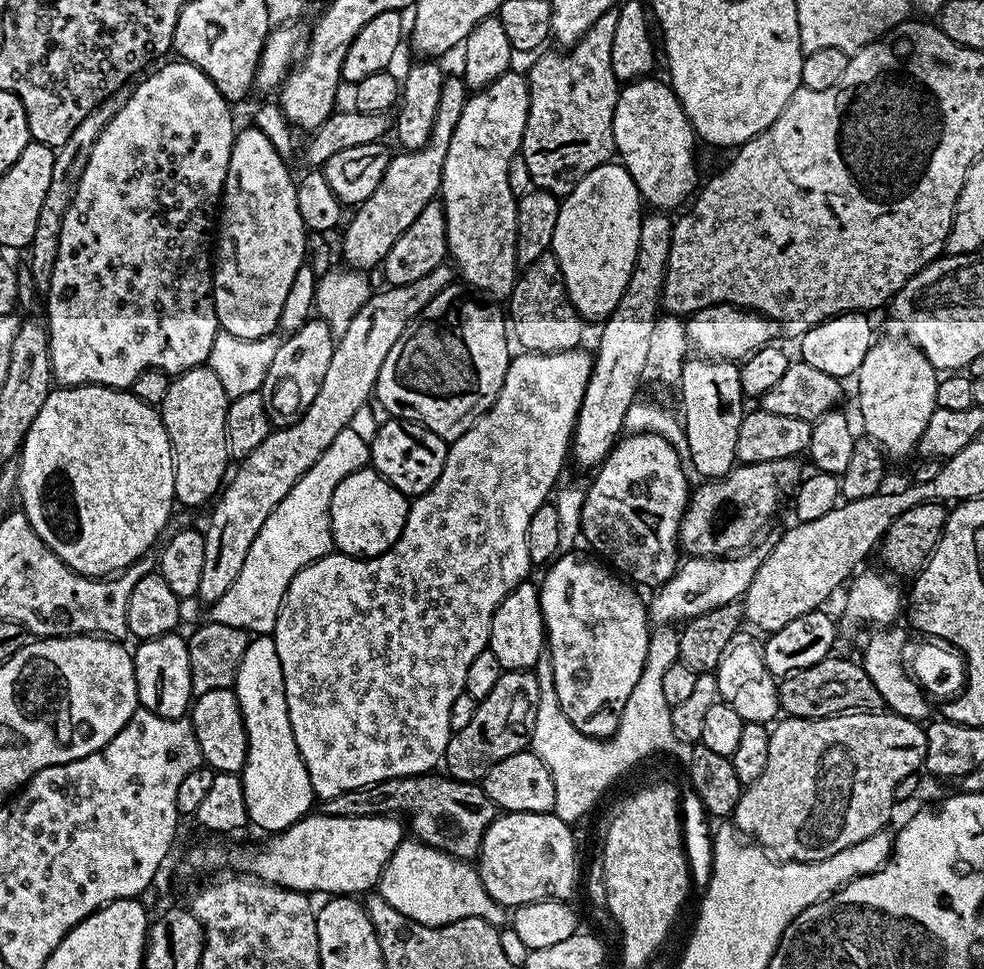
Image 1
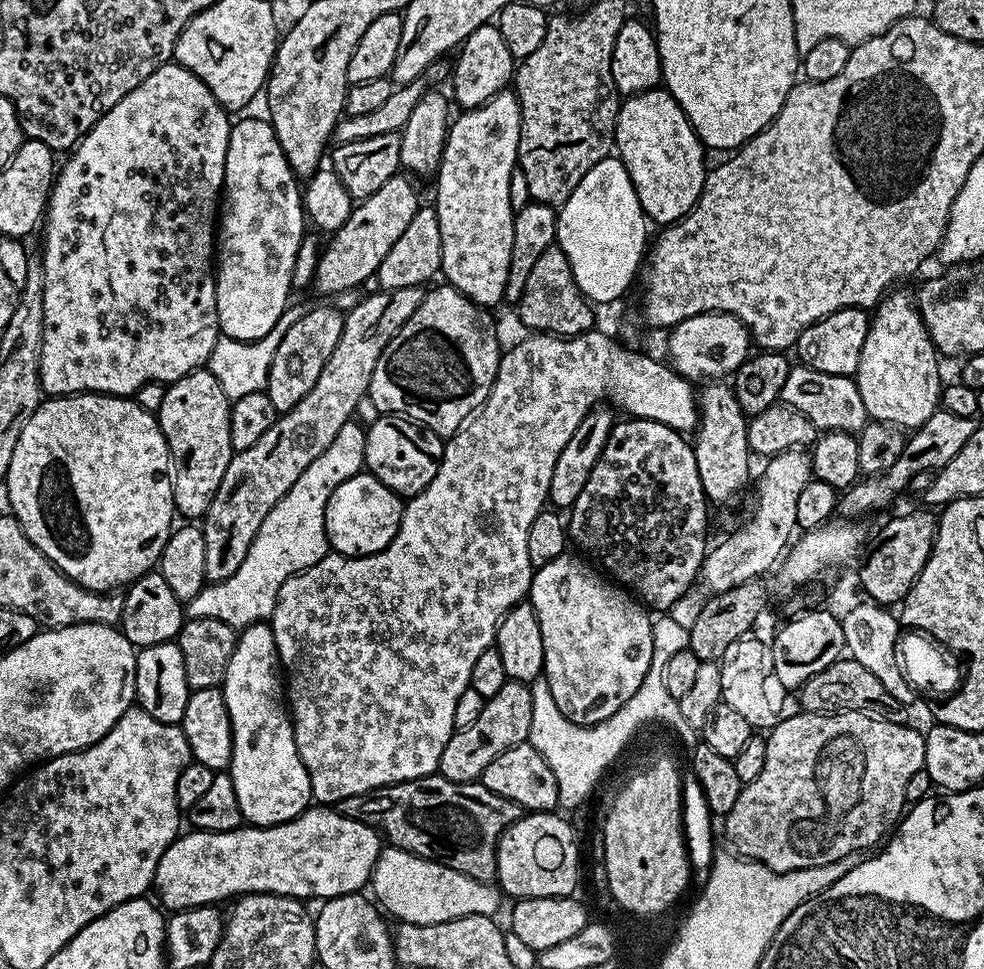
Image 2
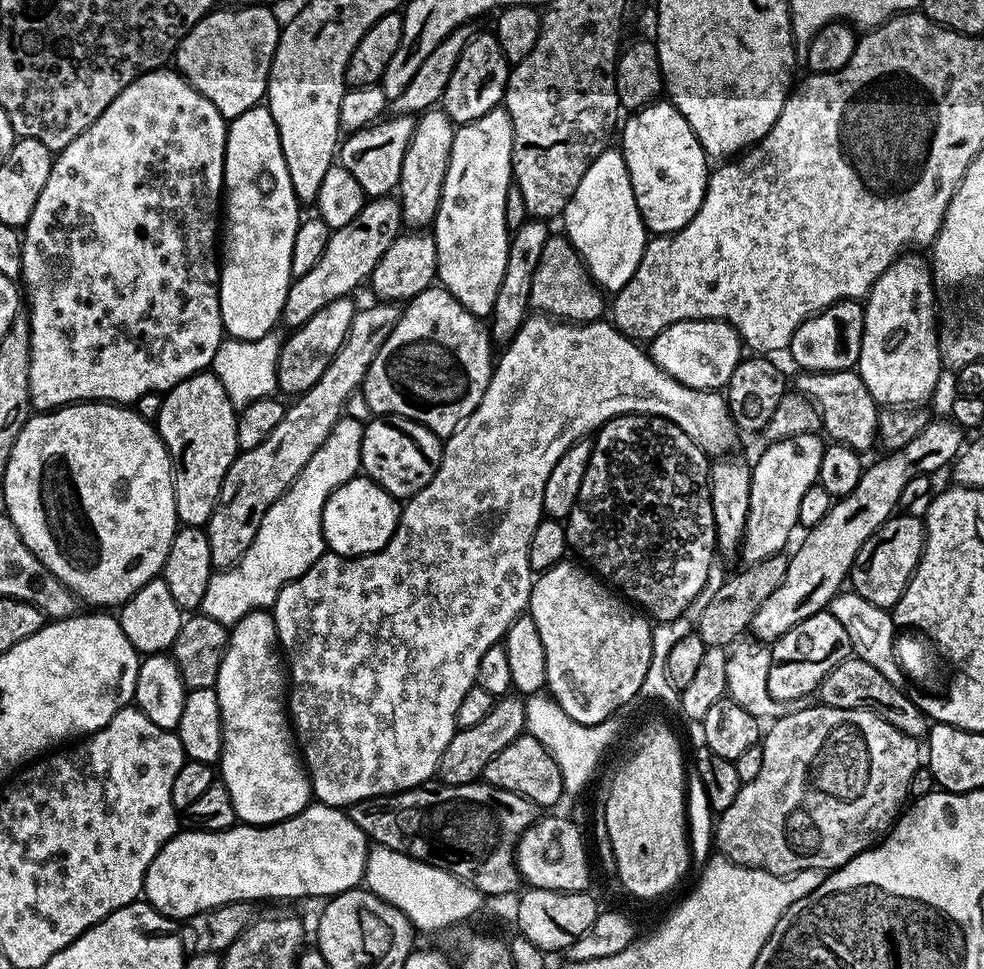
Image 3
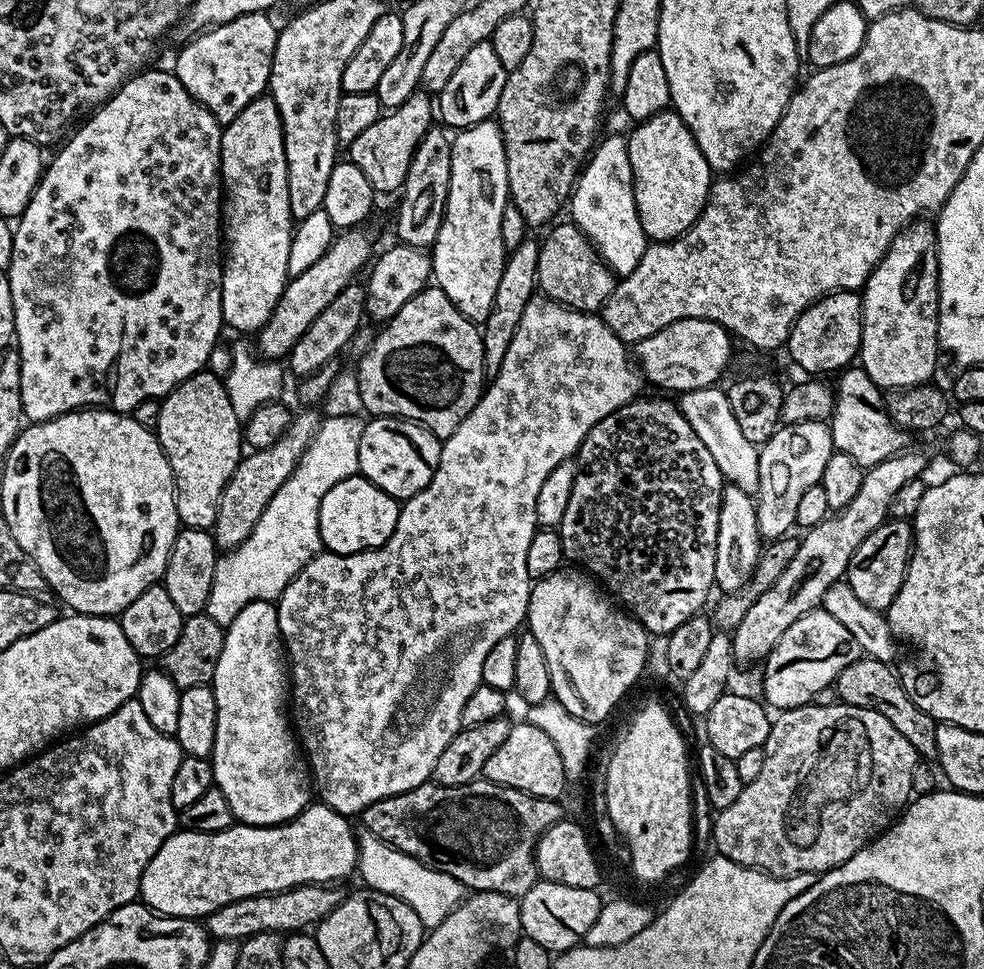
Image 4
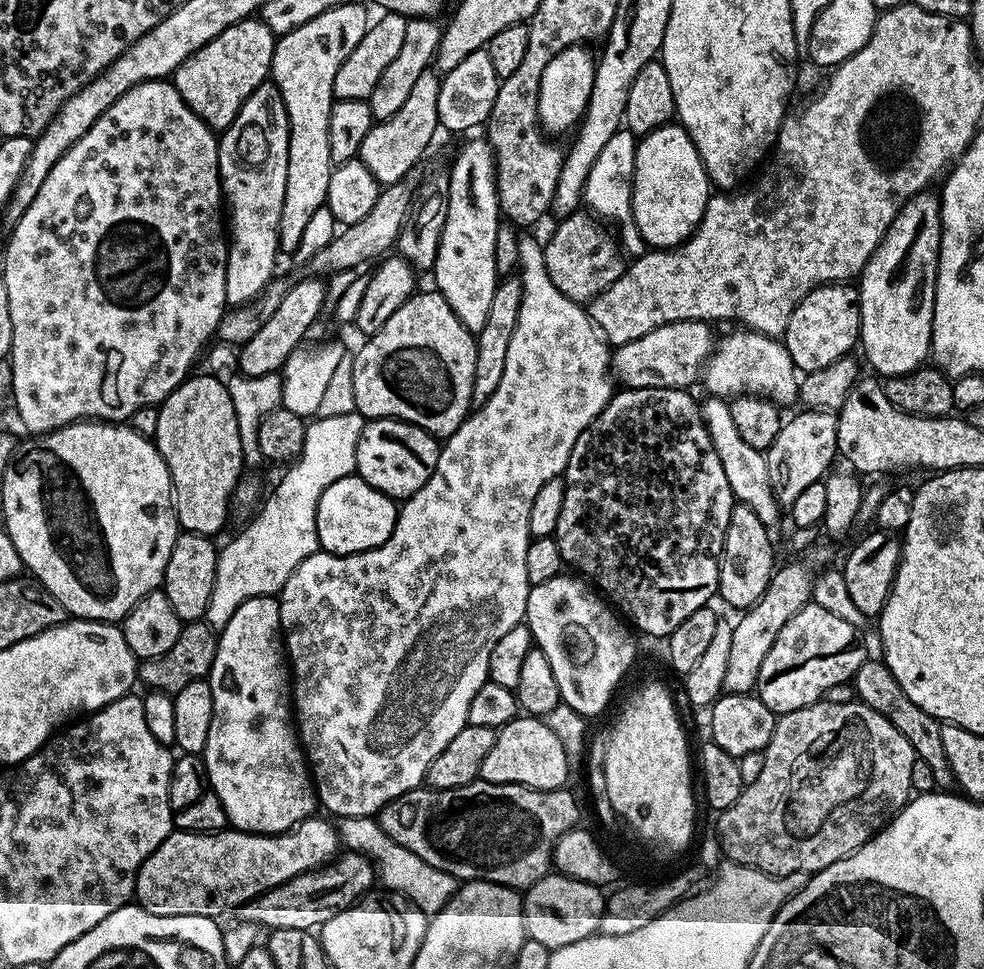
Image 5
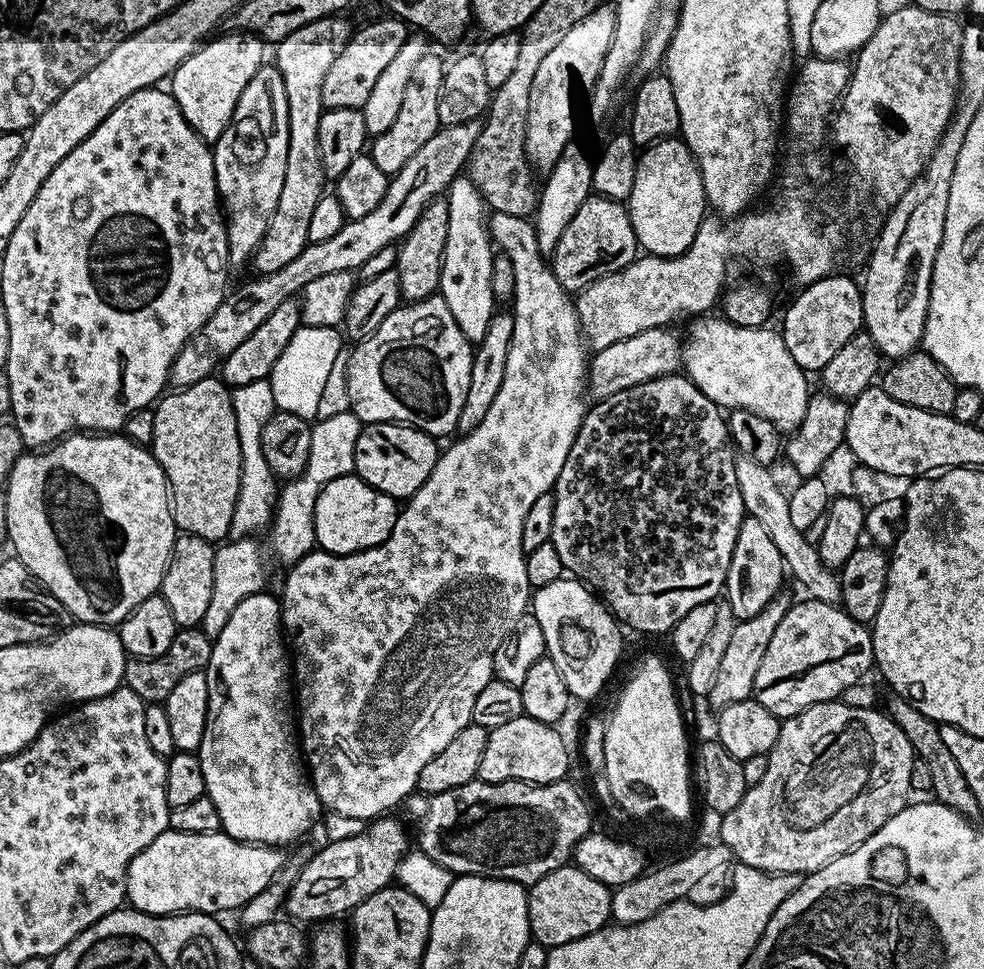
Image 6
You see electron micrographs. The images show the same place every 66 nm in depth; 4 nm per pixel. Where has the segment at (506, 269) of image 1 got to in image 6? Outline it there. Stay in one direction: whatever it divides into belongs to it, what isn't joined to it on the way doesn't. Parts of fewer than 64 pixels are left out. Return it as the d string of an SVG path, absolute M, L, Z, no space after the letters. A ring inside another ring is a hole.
M467 175L457 176L446 193L448 202L448 229L446 230L446 250L442 258L442 278L438 295L450 306L458 330L475 346L482 342L490 326L494 311L494 301L490 290L490 270L494 255L494 241L486 223L484 197L475 181Z

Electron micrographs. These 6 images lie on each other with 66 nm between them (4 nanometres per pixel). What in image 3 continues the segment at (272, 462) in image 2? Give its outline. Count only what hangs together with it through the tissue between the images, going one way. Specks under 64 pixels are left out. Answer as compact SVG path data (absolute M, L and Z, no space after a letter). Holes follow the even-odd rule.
M381 301L373 305L357 309L354 322L350 322L348 341L340 347L338 354L334 354L322 378L318 378L310 390L300 393L295 402L287 405L282 422L270 430L266 442L254 446L254 450L240 452L230 470L226 470L218 502L206 525L213 569L232 568L242 558L242 554L250 550L250 542L254 542L254 534L258 534L258 526L262 526L266 510L270 510L276 499L292 485L294 478L302 474L306 462L314 458L314 450L326 442L330 430L334 430L339 422L342 415L340 407L347 400L349 403L353 393L363 385L370 362L397 325L402 311L393 301Z

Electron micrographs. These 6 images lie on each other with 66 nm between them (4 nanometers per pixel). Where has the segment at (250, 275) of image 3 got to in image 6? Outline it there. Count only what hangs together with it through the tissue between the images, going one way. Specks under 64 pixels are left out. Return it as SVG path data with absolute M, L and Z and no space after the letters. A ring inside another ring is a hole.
M265 62L260 69L246 82L246 90L242 90L242 98L238 98L238 106L232 115L230 126L222 134L222 138L214 145L212 157L216 171L216 191L222 201L222 211L226 217L228 230L228 263L246 264L250 254L260 245L260 239L266 234L268 225L272 223L272 215L278 206L278 198L282 194L282 182L286 178L286 154L288 153L288 103L286 102L286 82L276 69L275 63Z

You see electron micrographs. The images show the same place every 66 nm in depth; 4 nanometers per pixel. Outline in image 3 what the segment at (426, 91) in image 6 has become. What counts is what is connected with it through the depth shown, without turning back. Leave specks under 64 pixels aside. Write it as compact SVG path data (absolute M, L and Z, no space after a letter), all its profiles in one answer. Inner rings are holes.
M392 114L343 137L338 148L338 163L350 170L358 186L362 186L365 197L379 198L397 191L402 174L402 158L406 158L406 146L410 146L415 125L415 115Z

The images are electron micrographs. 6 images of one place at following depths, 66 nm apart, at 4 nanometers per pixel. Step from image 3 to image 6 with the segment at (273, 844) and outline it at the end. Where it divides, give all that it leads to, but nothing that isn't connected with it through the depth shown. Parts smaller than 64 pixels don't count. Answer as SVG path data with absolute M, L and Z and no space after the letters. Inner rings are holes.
M171 830L158 834L158 838L154 838L154 842L150 842L150 846L146 846L146 850L142 850L142 854L138 854L130 862L128 867L128 877L126 878L126 890L128 891L126 900L135 911L149 912L151 916L175 916L182 912L203 912L205 914L220 914L216 912L228 912L239 910L244 904L250 902L255 895L261 894L262 890L266 890L273 881L284 872L286 867L286 858L279 847L269 846L266 844L248 844L245 840L235 840L226 835L222 830L214 834L186 834L185 832L173 832Z

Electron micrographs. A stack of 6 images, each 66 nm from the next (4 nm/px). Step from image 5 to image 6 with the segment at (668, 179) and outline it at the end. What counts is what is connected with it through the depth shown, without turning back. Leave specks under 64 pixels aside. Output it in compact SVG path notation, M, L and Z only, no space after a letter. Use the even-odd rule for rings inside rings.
M680 138L659 140L656 144L647 145L639 153L634 174L634 186L630 190L626 207L630 214L630 222L634 226L637 245L650 256L677 256L687 252L698 234L698 226L706 215L704 183L700 167L692 157L692 151Z

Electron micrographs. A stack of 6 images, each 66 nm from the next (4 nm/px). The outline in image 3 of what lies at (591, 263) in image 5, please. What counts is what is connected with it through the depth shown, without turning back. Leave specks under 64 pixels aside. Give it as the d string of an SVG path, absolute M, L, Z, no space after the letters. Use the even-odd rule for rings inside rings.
M549 235L546 247L538 257L538 267L534 269L534 282L530 282L532 308L537 313L570 324L593 324L605 315L605 293L600 285L592 280L584 259L576 253L567 235L559 235Z

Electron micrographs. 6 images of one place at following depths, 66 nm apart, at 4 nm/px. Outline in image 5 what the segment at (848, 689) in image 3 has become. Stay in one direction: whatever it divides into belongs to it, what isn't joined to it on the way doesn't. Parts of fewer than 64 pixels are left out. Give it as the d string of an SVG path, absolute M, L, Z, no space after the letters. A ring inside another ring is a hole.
M869 658L858 669L850 683L856 690L856 700L870 706L870 710L885 716L902 733L906 742L910 742L910 746L916 752L916 759L930 765L930 771L936 779L937 789L951 789L954 781L950 762L946 758L946 749L942 747L941 721L934 719L930 714L926 714L926 710L922 710L922 706L914 706L914 702L910 702L910 698L906 698L902 686L898 686L898 678L894 678L894 674L890 674L890 670L884 664L883 659Z

